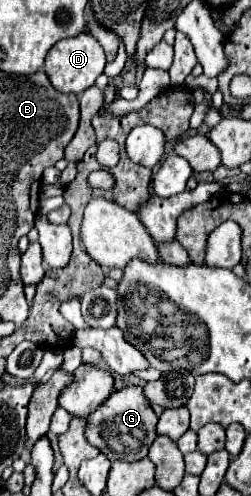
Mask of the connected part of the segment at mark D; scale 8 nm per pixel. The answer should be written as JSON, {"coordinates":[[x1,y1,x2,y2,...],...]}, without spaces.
{"coordinates":[[82,31,76,37,60,39,56,45,52,45,52,49,46,55,44,71,56,89,60,89,62,93,76,93,78,95,84,89,94,85,96,77,104,71,104,65,106,65,104,49,100,49,100,43,90,33]]}

